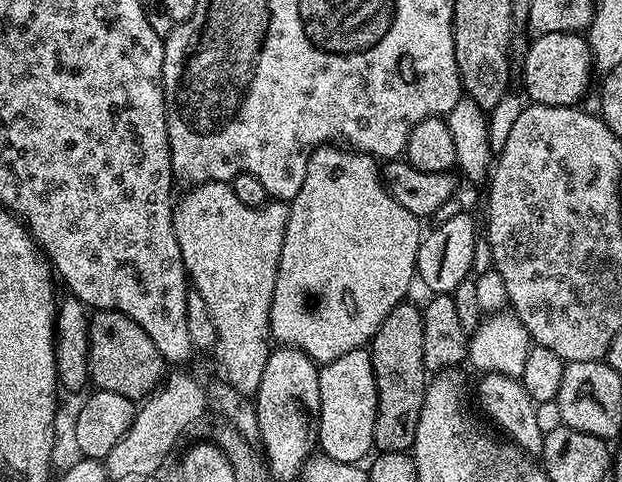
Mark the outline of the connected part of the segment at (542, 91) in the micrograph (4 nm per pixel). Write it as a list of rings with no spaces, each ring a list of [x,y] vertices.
[[[540,33],[528,44],[527,53],[521,60],[523,85],[530,100],[553,107],[575,107],[591,85],[593,62],[591,49],[583,33]]]

